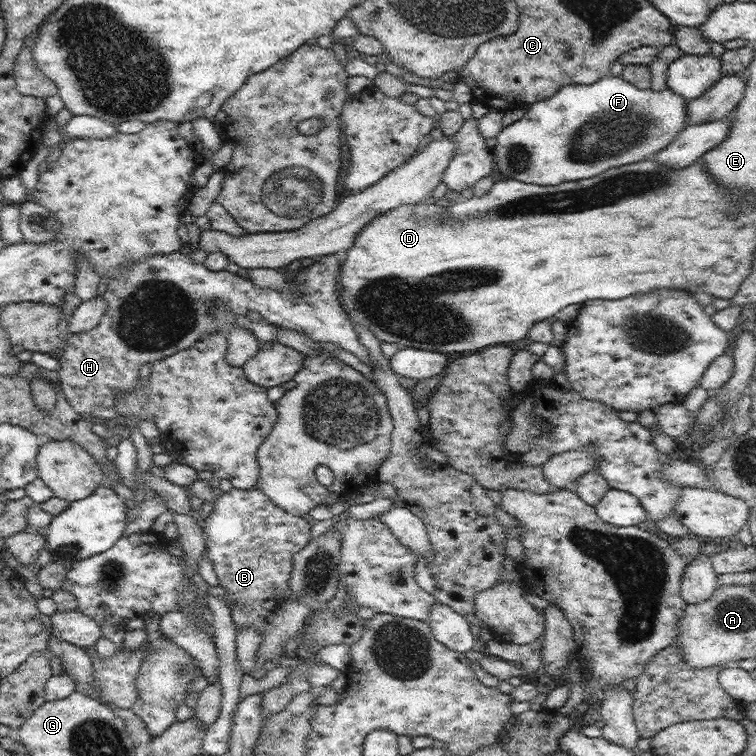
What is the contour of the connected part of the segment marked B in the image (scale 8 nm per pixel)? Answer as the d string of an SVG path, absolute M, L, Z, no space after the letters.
M232 487L215 499L212 514L203 522L205 550L212 558L214 572L226 594L221 598L230 607L237 630L256 629L262 636L268 624L267 616L277 609L279 602L290 591L289 580L293 558L310 540L311 526L308 520L294 516L276 506L261 490L242 490Z

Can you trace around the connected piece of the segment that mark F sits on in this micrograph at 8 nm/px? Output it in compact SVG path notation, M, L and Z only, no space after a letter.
M608 75L589 85L567 84L553 97L531 104L523 117L497 134L496 145L492 148L495 168L507 179L556 186L568 180L602 174L608 168L638 163L666 148L687 127L687 103L671 88L639 89L622 76Z

